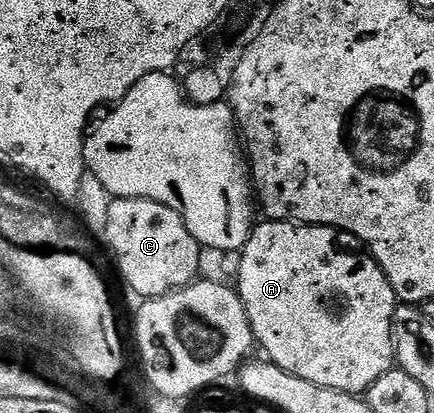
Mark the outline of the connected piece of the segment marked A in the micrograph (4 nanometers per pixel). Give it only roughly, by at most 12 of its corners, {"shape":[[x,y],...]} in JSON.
{"shape":[[262,221],[236,290],[280,369],[361,396],[396,296],[332,227]]}

